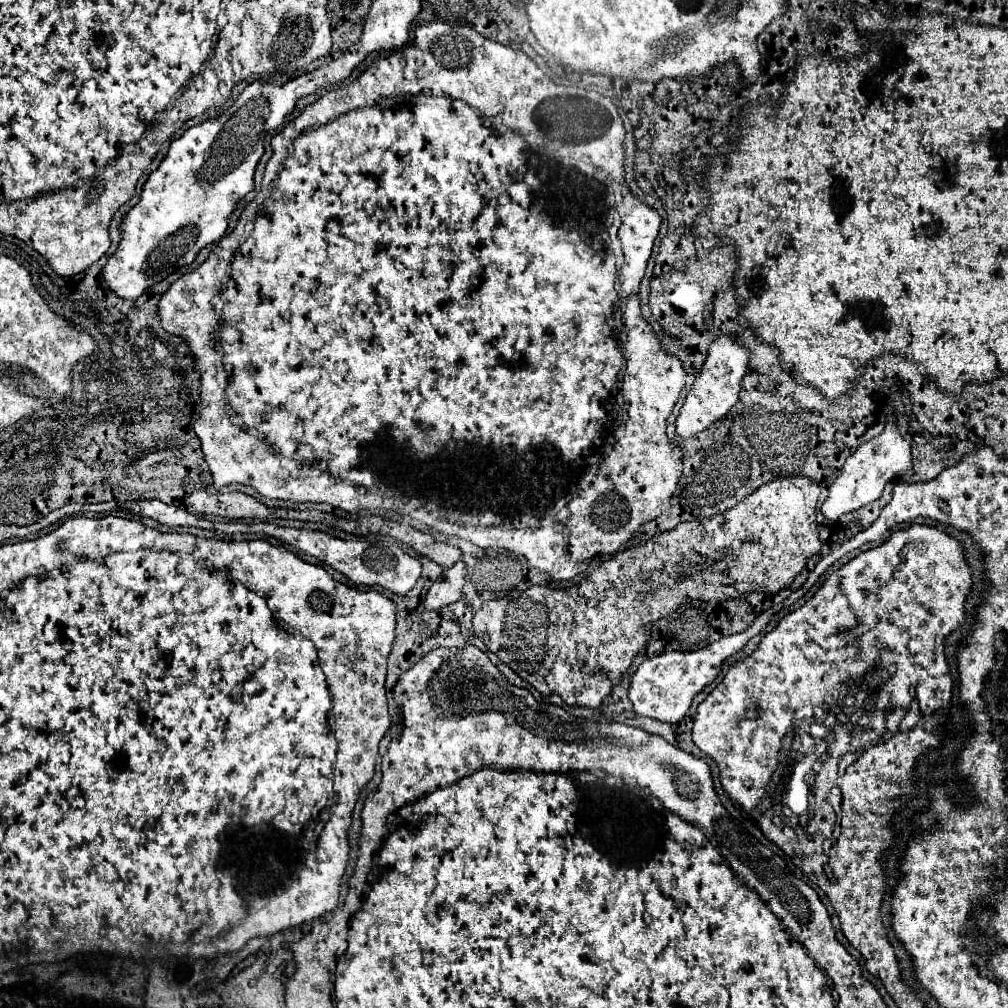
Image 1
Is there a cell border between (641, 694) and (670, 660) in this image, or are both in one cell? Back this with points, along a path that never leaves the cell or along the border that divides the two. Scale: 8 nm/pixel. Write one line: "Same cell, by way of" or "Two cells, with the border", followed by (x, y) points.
Same cell, by way of (637, 687), (653, 663)

